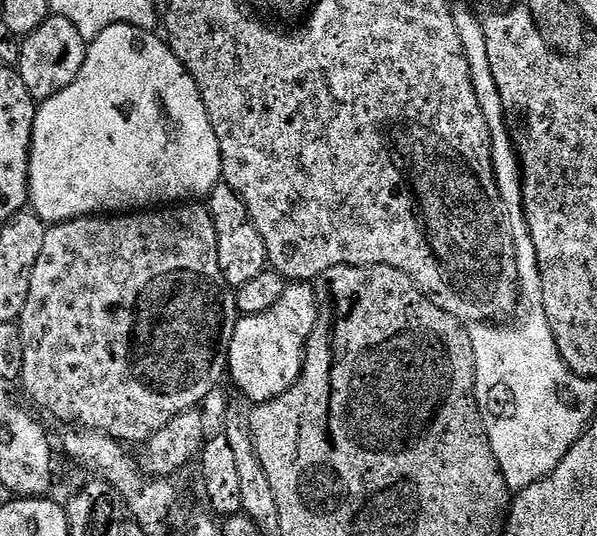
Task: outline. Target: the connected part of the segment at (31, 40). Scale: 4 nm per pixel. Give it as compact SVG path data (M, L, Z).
M49 16L42 28L28 35L19 45L20 79L37 103L45 102L50 96L62 92L62 88L70 88L78 72L82 72L82 64L88 55L88 42L82 36L82 32L78 32L78 28L70 24L70 20L55 16Z

